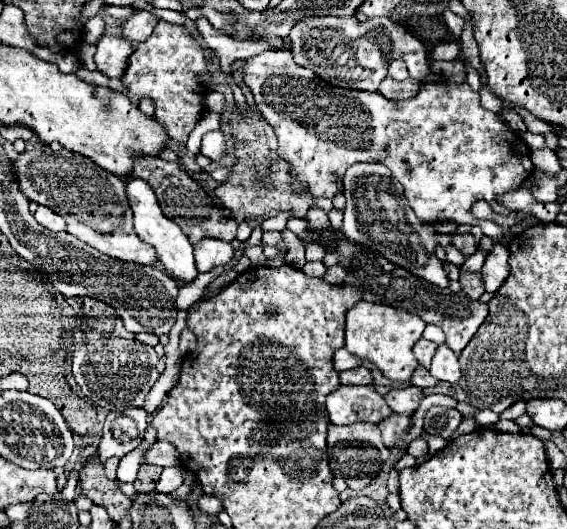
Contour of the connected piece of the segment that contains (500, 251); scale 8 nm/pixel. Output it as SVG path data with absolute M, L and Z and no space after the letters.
M495 244L491 254L487 256L481 276L483 276L483 284L487 292L497 292L497 288L503 284L503 280L509 276L509 250L505 244Z

